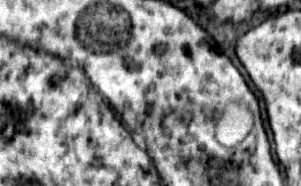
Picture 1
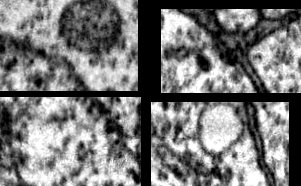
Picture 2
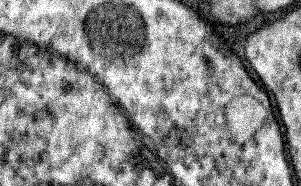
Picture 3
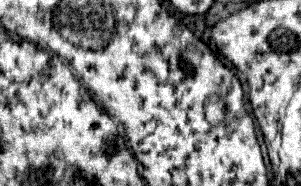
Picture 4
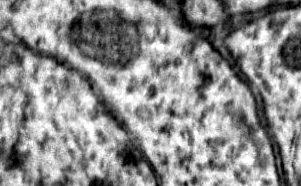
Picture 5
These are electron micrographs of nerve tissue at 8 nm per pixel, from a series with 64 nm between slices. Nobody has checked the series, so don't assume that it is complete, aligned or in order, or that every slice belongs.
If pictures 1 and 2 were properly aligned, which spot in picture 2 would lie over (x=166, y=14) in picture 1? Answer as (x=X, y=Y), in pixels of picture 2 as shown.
(x=176, y=20)

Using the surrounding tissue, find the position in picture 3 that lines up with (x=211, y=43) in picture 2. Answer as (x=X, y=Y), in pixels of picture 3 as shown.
(x=210, y=34)

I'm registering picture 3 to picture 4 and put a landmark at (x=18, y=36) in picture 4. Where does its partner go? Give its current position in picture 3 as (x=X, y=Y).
(x=48, y=51)

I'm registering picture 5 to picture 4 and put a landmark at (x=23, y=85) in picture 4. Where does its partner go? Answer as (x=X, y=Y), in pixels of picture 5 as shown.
(x=40, y=99)

